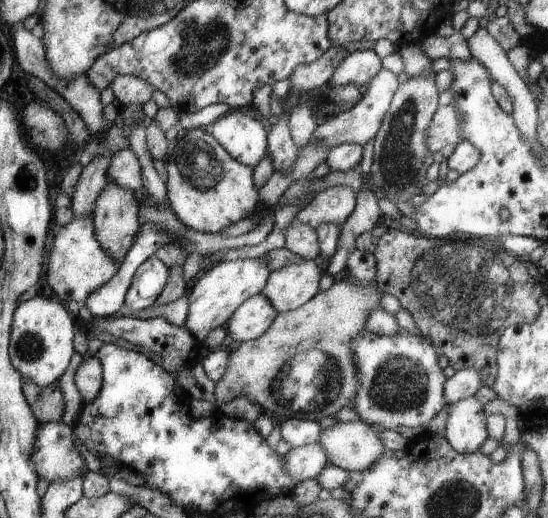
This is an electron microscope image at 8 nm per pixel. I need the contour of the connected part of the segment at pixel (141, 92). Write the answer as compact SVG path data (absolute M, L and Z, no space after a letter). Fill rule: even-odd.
M118 75L116 79L112 79L112 83L108 87L115 99L120 102L121 107L136 103L144 105L152 99L152 93L156 91L154 85L132 75Z

